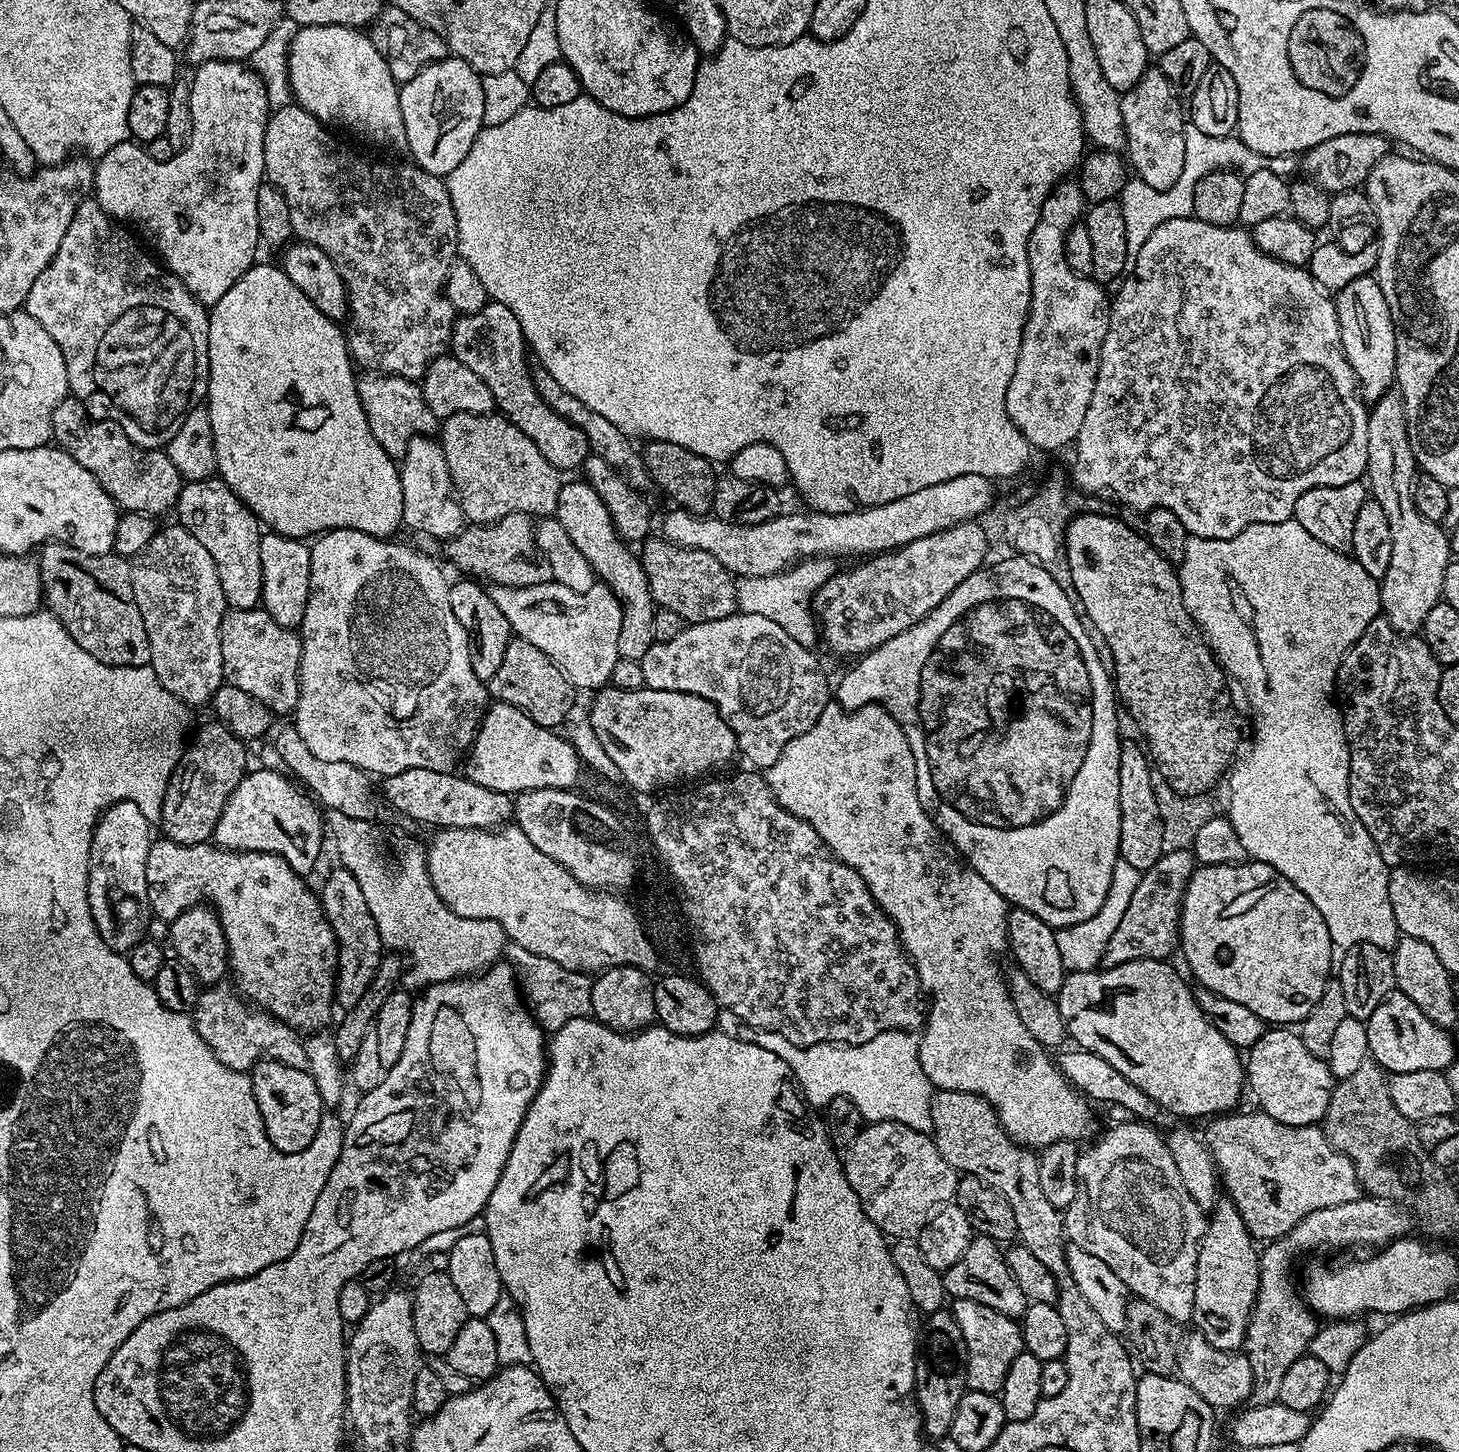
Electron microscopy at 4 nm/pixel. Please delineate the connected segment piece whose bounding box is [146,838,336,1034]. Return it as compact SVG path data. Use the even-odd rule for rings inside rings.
M156 838L153 839L152 845L150 846L150 854L146 858L148 906L152 910L153 917L170 922L174 918L178 918L178 914L182 914L187 908L194 908L207 902L212 911L216 913L217 918L219 918L222 930L226 934L228 966L236 991L247 997L249 1001L256 1000L255 1007L257 1009L267 1012L270 1016L275 1016L280 1023L287 1024L289 1028L295 1030L297 1033L316 1034L321 1030L327 1029L324 1027L328 1023L330 1023L329 1025L333 1023L332 1008L334 1009L336 998L336 936L328 924L328 919L324 916L324 908L320 904L319 895L315 891L311 892L304 885L304 880L305 877L301 873L295 872L280 856L275 856L269 852L249 852L235 848L223 848L212 842L179 844L173 840Z

